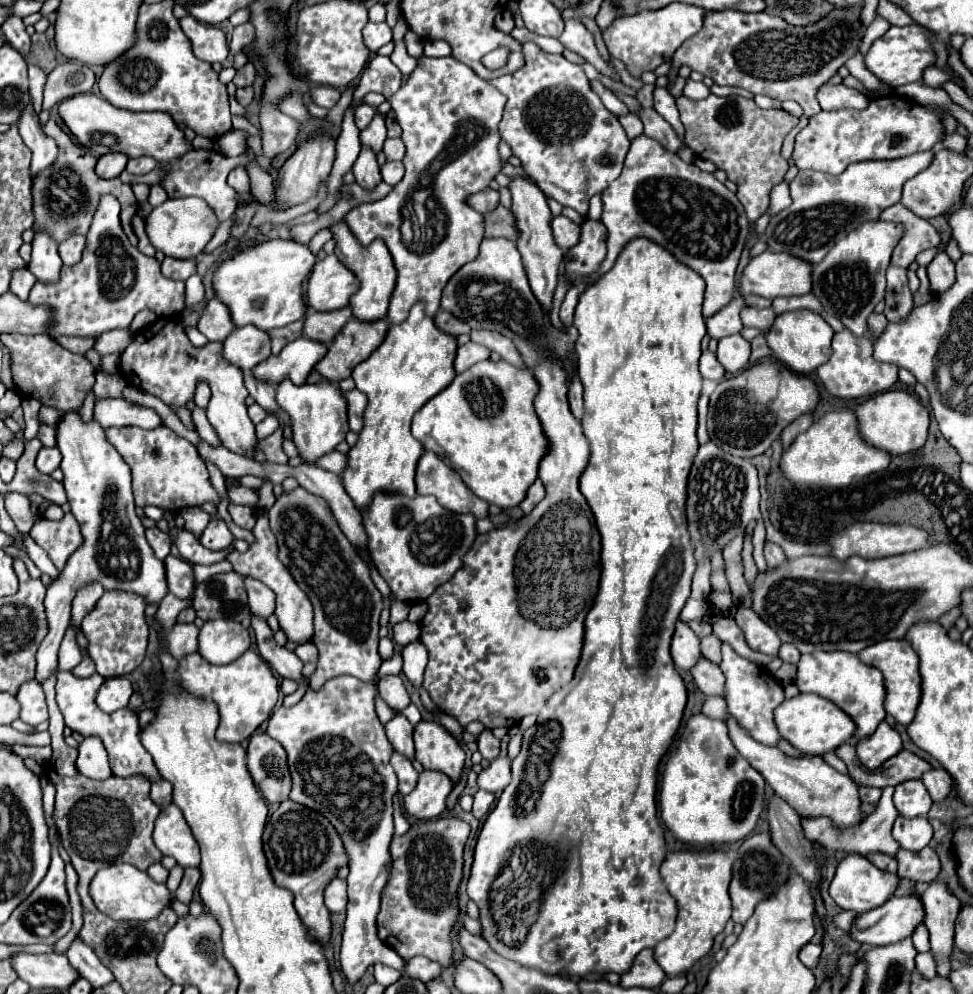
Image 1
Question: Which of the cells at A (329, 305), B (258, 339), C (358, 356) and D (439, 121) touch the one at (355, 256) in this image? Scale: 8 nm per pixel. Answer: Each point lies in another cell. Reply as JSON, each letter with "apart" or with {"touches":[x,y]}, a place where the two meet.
{"A":{"touches":[350,272]},"B":"apart","C":{"touches":[367,322]},"D":{"touches":[389,253]}}

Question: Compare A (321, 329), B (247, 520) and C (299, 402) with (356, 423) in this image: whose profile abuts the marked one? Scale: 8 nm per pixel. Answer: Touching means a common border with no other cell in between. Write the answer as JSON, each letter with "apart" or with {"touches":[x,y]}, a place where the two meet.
{"A":"apart","B":"apart","C":{"touches":[347,410]}}

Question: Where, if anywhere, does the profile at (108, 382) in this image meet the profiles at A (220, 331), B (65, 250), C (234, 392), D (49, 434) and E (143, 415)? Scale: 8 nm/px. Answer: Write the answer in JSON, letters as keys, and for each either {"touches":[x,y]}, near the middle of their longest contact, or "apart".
{"A":"apart","B":"apart","C":{"touches":[123,377]},"D":"apart","E":{"touches":[109,397]}}

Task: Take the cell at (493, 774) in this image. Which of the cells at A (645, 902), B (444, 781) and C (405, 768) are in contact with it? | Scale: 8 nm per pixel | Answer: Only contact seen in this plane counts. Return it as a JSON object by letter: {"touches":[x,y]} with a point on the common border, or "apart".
{"A":{"touches":[511,776]},"B":"apart","C":"apart"}

